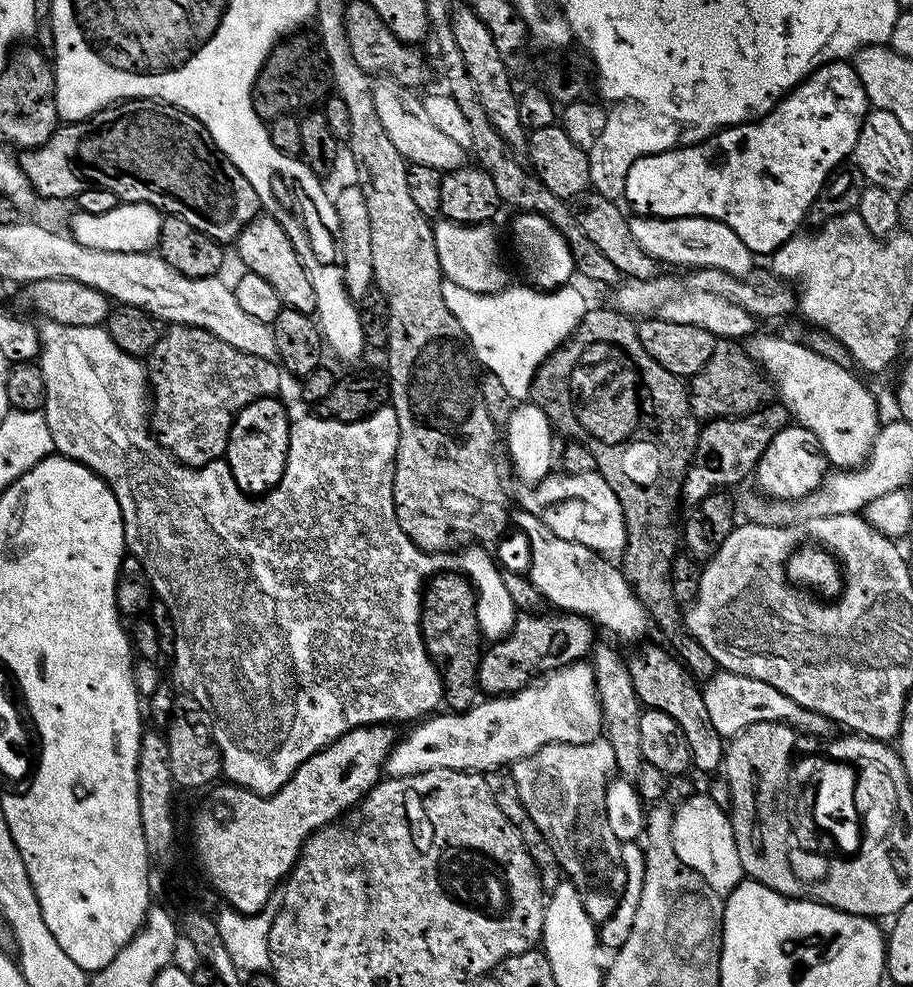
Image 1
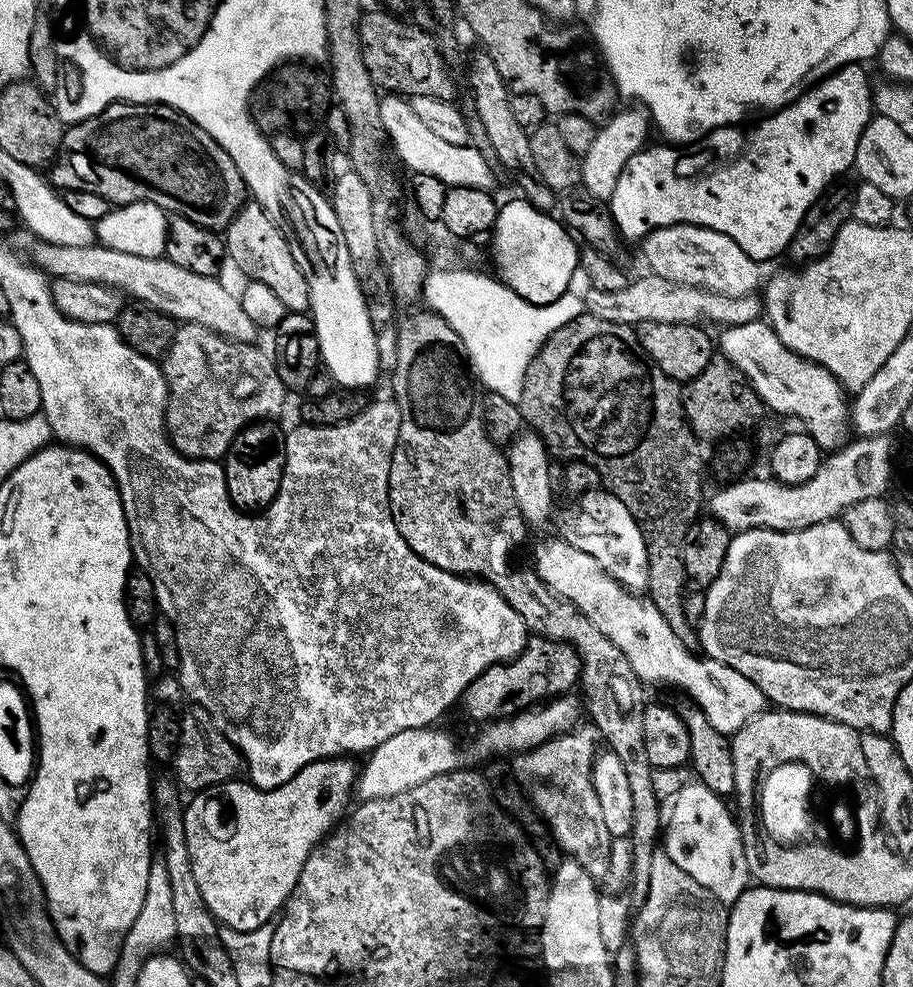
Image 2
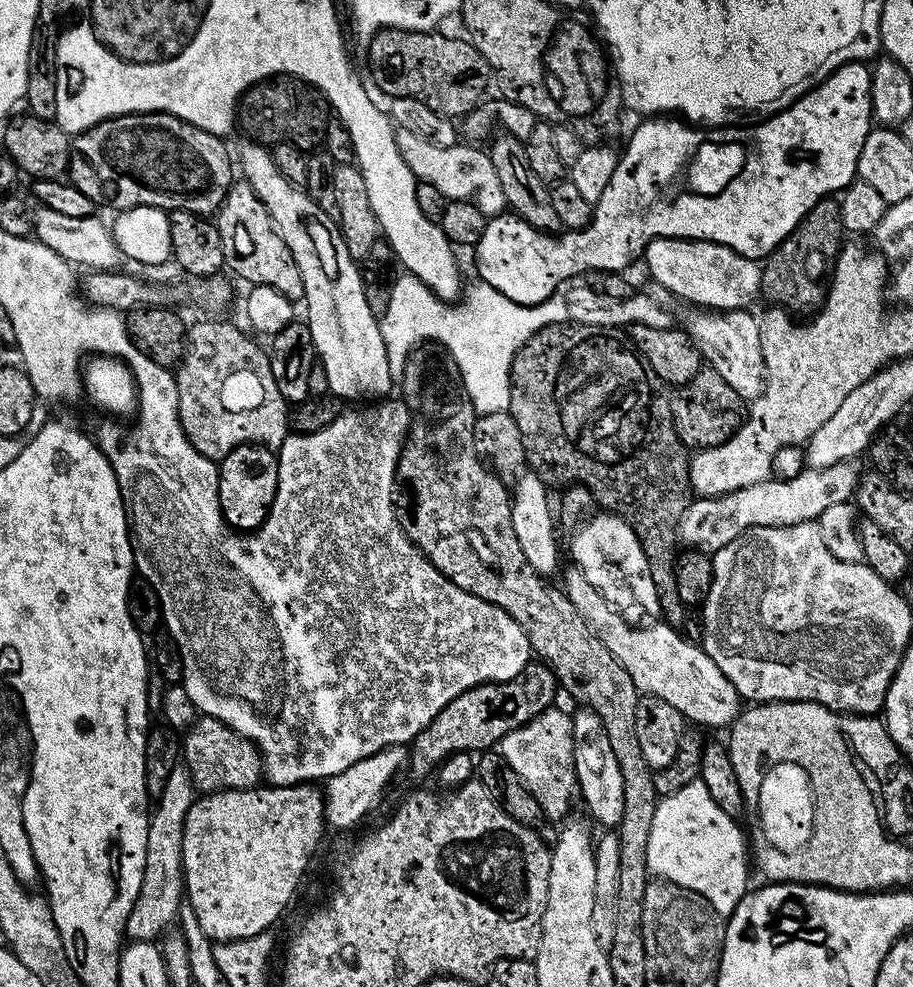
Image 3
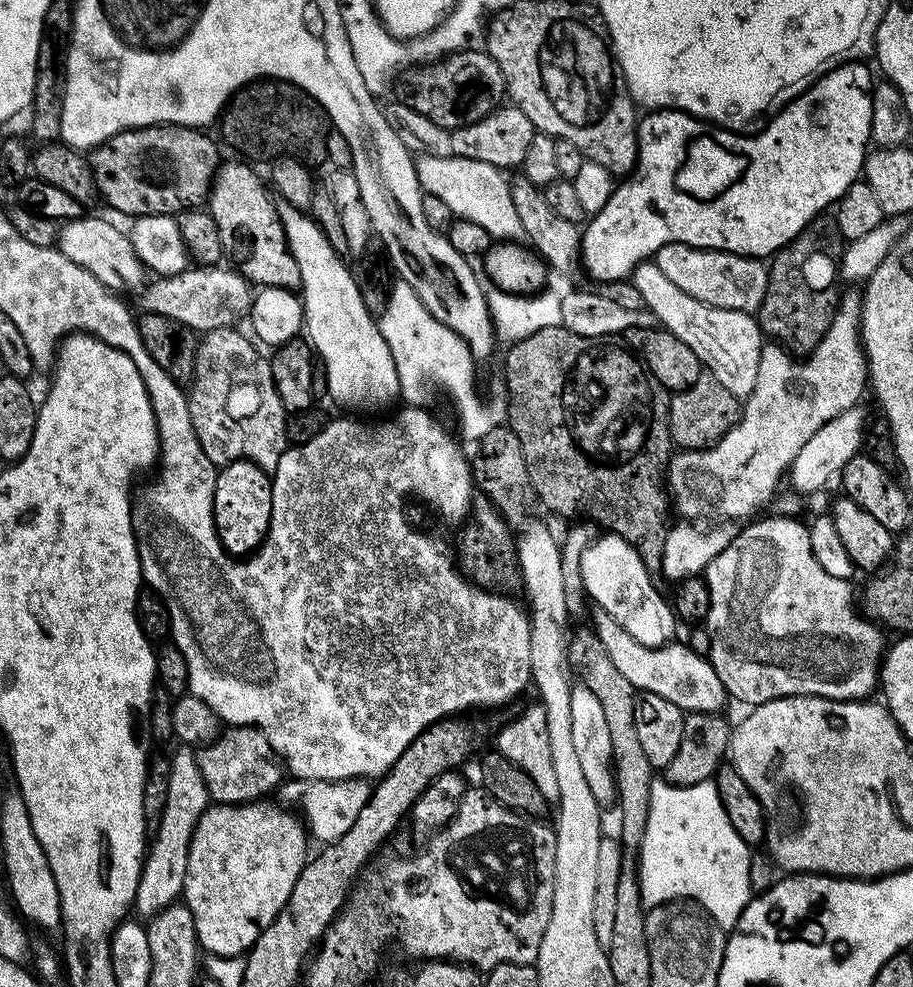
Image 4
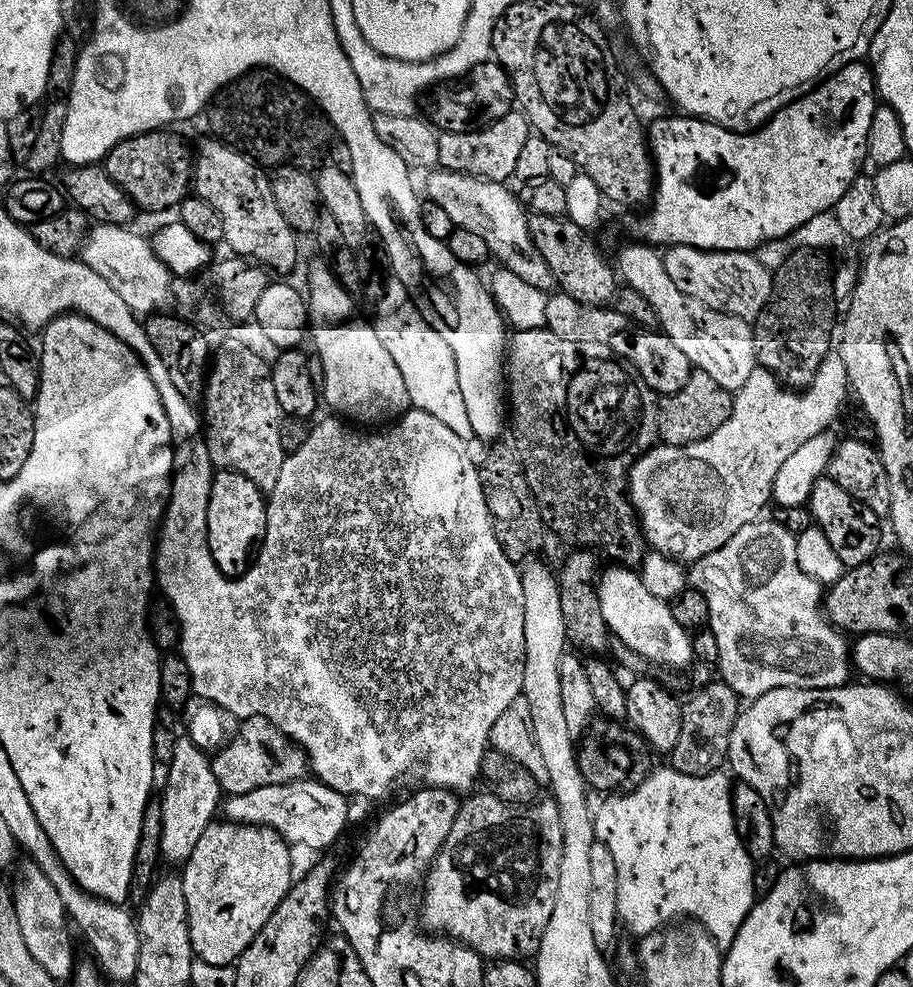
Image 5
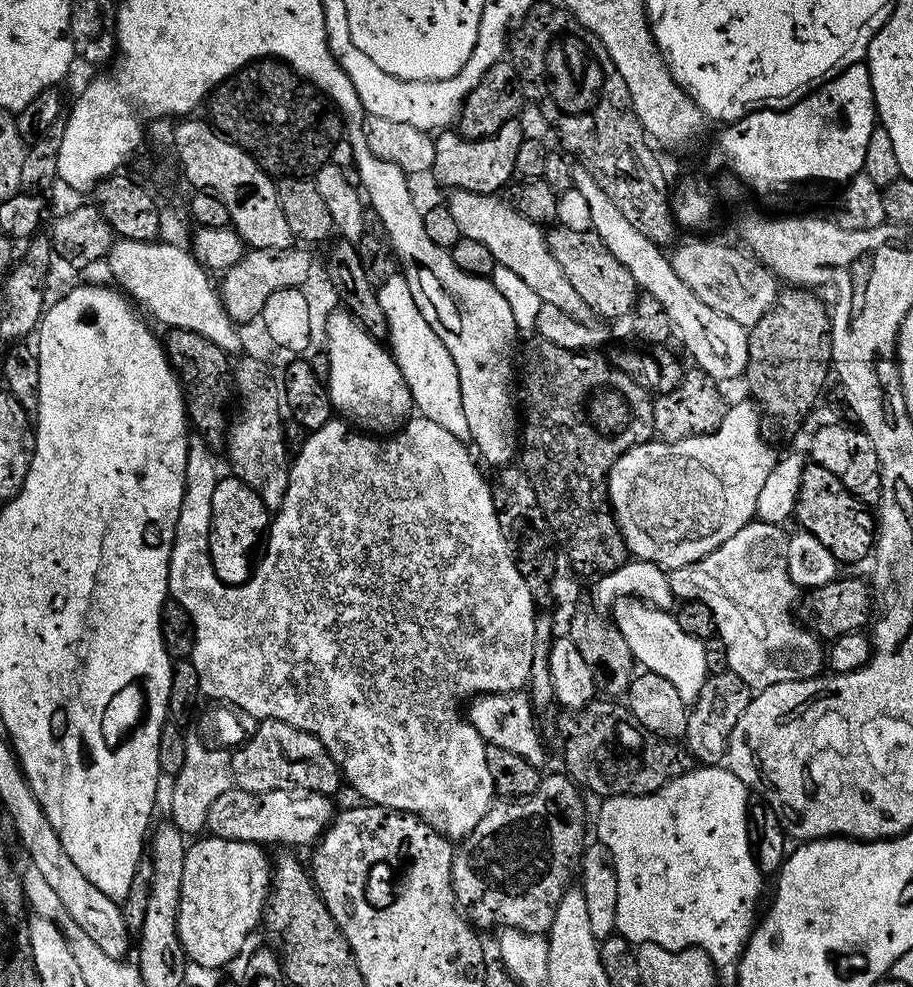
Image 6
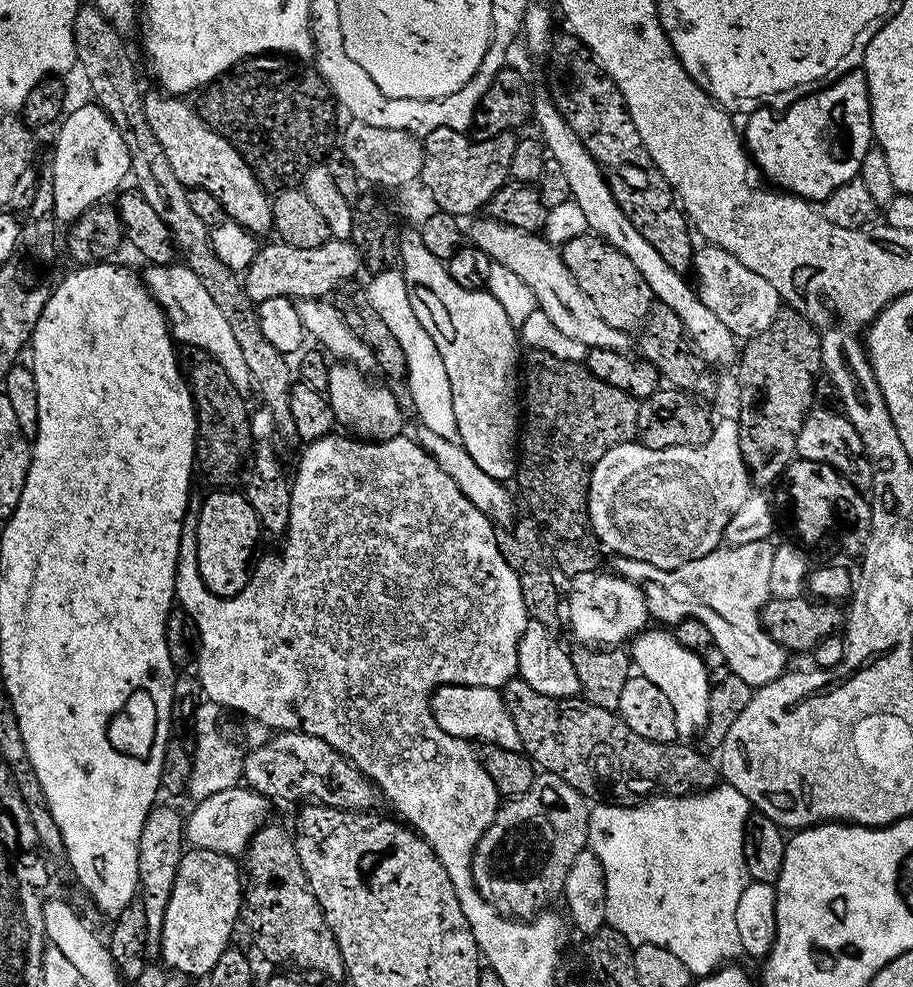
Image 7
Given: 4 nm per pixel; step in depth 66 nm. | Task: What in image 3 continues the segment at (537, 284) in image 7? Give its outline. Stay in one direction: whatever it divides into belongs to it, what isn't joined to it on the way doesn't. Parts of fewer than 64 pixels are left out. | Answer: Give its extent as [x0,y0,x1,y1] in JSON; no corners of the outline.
[398,134,505,218]

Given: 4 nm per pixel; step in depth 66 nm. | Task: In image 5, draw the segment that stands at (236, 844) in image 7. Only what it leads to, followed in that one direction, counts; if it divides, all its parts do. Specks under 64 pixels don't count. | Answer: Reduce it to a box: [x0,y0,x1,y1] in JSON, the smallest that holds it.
[222,778,349,848]

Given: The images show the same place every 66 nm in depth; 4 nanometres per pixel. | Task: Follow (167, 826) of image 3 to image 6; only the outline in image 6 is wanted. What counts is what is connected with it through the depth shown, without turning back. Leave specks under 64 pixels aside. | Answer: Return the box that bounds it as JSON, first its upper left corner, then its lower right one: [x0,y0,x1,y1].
[168,738,233,838]

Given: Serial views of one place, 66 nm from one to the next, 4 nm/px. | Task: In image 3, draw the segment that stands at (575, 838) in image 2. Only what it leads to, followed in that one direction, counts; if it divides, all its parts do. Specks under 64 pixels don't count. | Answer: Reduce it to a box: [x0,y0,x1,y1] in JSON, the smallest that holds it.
[498,707,578,822]

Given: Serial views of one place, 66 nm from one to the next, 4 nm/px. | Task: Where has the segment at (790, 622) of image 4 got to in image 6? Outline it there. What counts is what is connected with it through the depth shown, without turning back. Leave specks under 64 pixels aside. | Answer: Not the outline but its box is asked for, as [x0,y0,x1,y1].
[668,520,818,690]

